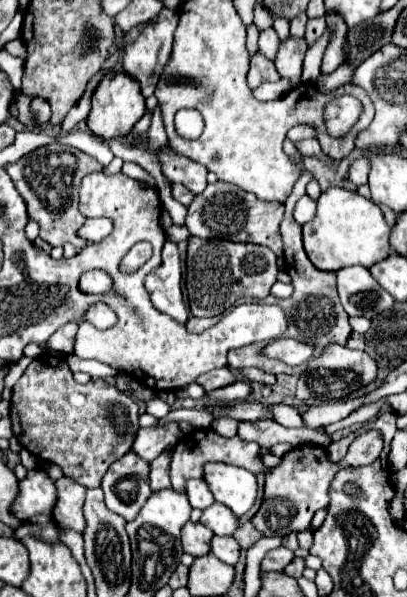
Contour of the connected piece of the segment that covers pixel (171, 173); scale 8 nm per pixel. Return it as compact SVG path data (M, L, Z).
M165 147L157 153L161 161L161 171L171 183L181 183L193 193L201 193L207 187L207 169L201 163L189 161L183 155L173 153L171 147Z

